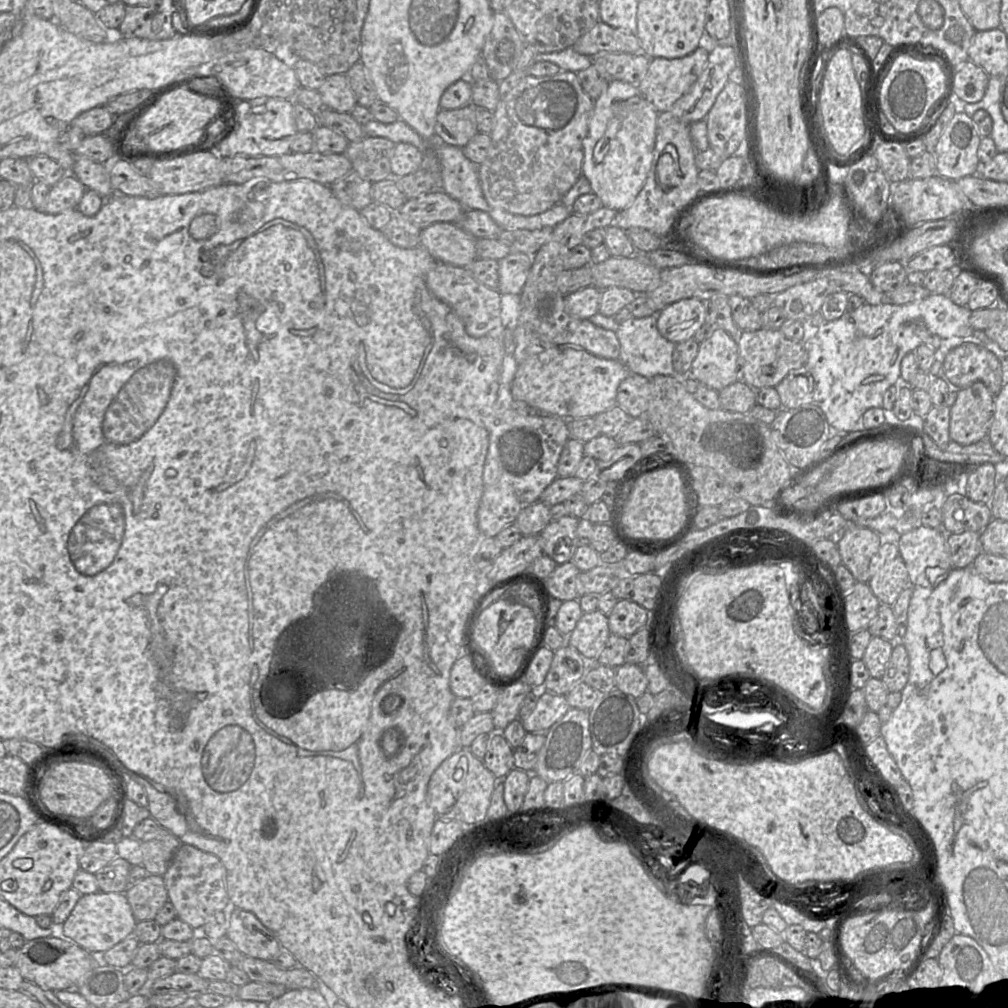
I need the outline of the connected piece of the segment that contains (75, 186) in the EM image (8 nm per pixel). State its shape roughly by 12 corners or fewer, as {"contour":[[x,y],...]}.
{"contour":[[68,173],[51,187],[41,209],[77,209],[86,187]]}

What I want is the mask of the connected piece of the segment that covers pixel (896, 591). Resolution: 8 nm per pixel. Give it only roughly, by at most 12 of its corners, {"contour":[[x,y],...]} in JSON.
{"contour":[[883,542],[867,582],[882,604],[910,586],[896,543]]}

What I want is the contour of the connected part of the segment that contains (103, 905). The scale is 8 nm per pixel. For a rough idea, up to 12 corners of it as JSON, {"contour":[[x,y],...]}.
{"contour":[[124,893],[81,895],[61,925],[88,954],[133,935]]}

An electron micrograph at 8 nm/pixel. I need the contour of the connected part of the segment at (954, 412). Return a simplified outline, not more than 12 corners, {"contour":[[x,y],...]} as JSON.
{"contour":[[982,382],[961,389],[950,408],[951,441],[985,438],[994,398]]}

